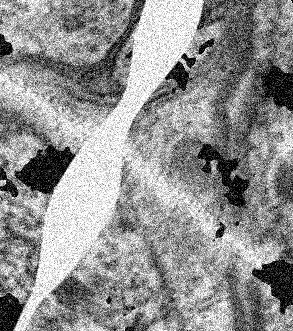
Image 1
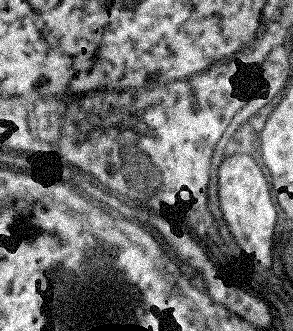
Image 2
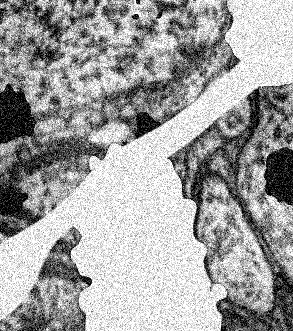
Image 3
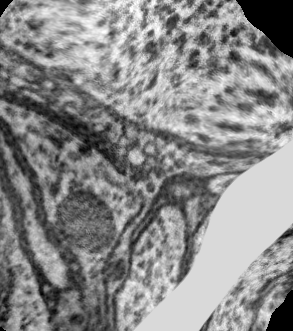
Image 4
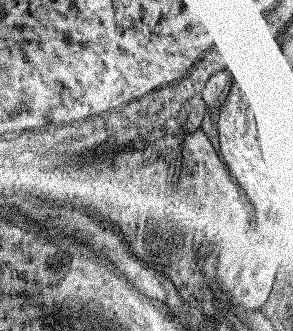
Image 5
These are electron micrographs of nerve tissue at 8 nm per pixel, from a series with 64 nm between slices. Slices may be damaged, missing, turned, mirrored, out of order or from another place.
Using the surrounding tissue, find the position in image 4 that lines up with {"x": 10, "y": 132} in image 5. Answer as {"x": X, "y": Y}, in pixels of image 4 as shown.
{"x": 17, "y": 55}

